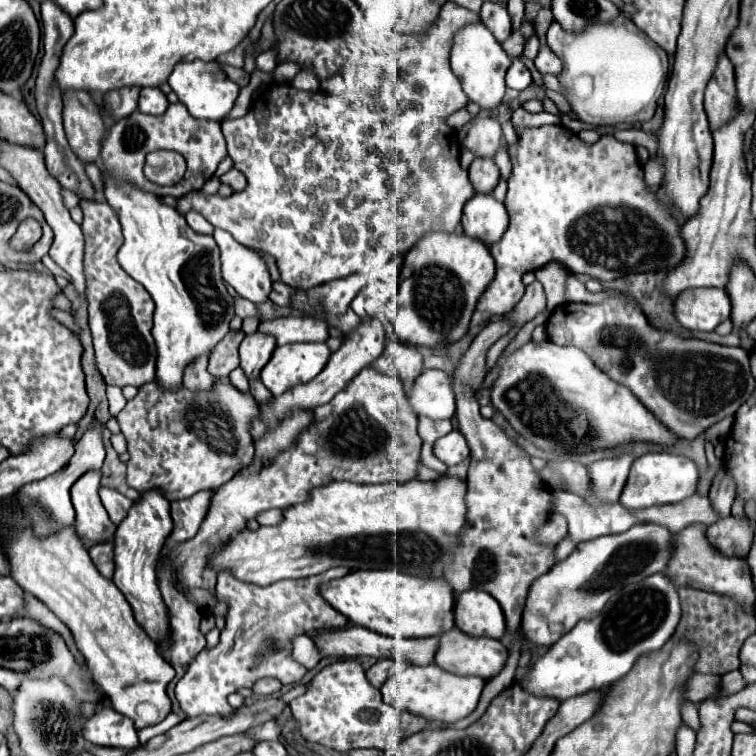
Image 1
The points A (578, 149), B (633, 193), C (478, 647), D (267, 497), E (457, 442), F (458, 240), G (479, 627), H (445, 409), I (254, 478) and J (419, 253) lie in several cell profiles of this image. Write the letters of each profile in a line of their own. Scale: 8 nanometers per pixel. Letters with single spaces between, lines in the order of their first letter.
A B
C
D I
E
F J
G
H

